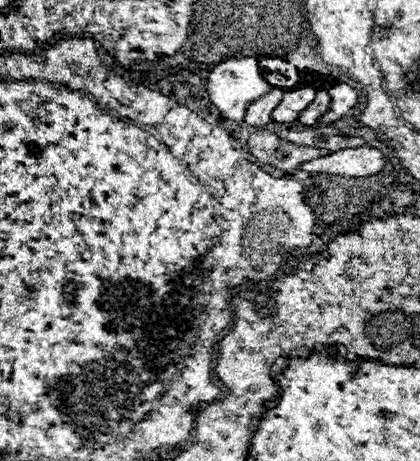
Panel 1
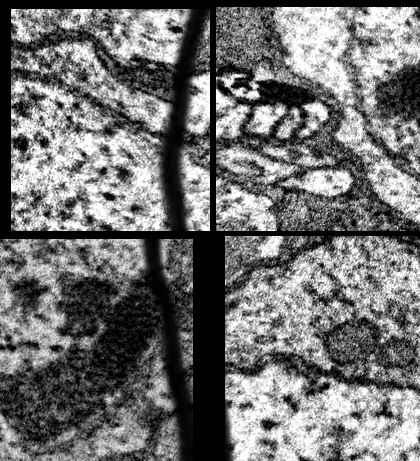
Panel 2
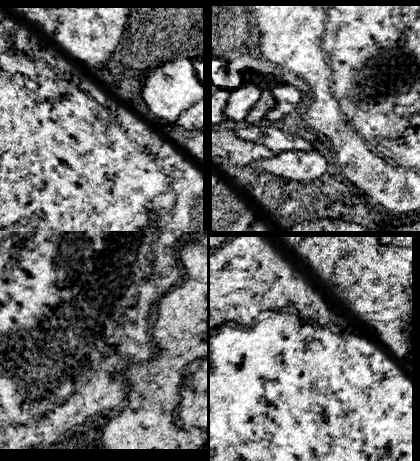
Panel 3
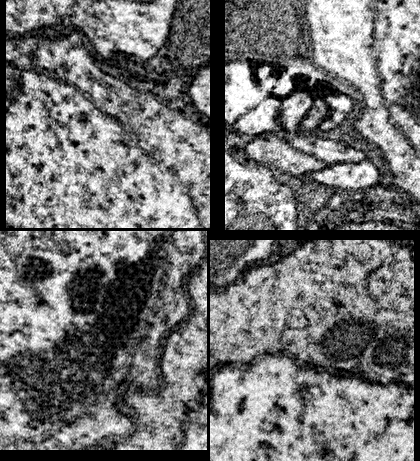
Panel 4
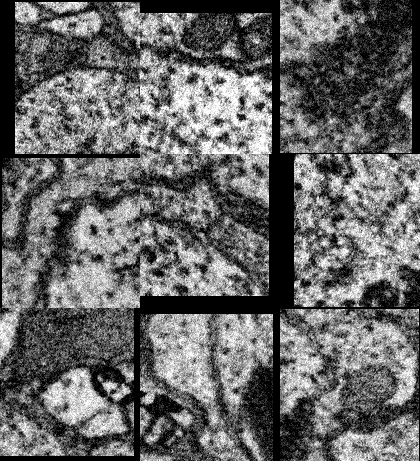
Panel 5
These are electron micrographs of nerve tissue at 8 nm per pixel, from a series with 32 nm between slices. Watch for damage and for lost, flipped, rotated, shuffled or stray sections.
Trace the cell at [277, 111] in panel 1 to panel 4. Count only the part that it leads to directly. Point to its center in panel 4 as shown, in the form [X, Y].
[294, 109]

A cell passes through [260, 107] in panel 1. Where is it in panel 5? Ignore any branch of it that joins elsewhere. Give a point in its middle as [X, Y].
[112, 422]

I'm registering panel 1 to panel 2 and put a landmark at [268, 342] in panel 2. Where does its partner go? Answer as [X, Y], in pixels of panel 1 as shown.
[315, 328]

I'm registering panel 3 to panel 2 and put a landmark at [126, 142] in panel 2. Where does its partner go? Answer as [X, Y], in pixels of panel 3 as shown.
[74, 109]

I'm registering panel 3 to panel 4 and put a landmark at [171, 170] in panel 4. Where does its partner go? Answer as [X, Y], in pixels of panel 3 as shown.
[145, 148]

